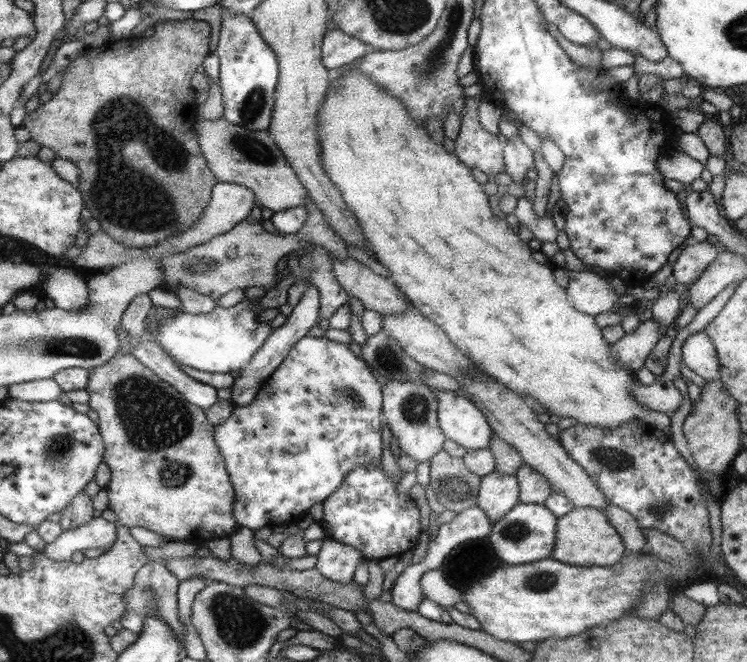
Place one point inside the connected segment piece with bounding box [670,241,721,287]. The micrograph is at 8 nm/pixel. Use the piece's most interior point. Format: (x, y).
(694, 257)

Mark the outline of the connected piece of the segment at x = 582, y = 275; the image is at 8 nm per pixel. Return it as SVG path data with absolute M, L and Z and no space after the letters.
M570 271L569 282L563 288L573 307L585 314L595 316L611 310L619 297L606 281L605 275L593 271Z

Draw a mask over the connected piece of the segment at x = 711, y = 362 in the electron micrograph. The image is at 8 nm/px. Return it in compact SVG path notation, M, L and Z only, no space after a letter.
M697 331L685 338L681 346L682 363L703 380L719 379L719 361L709 336Z

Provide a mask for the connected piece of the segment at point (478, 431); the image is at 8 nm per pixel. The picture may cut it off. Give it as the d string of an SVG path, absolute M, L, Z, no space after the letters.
M431 389L437 398L436 416L444 437L465 450L488 448L492 429L484 413L463 396L451 391Z

